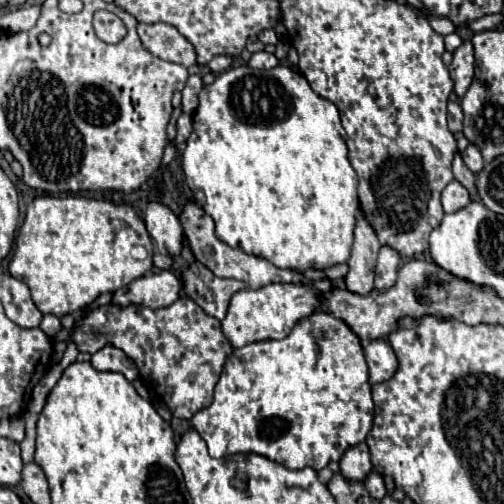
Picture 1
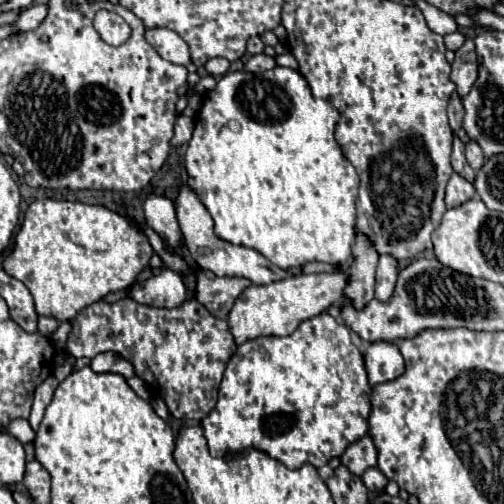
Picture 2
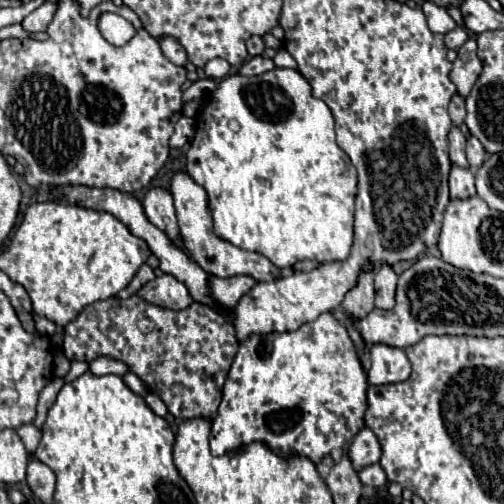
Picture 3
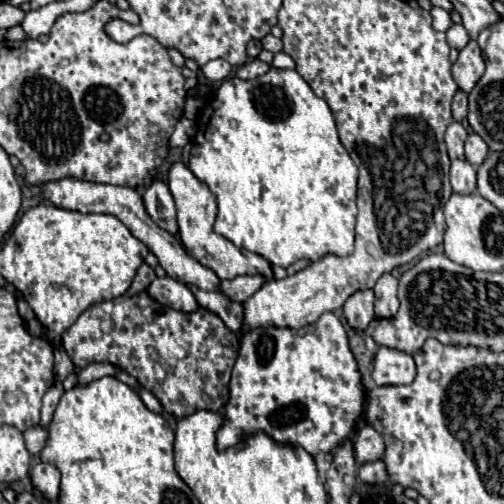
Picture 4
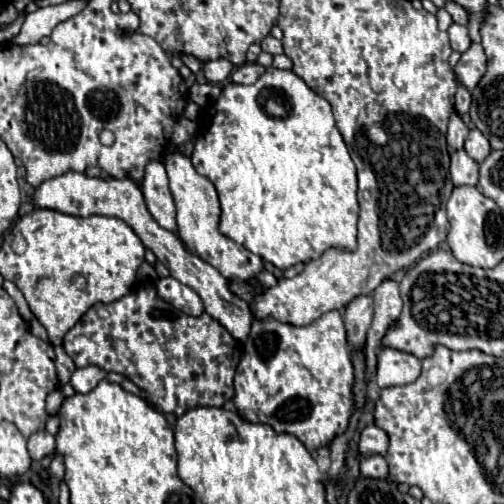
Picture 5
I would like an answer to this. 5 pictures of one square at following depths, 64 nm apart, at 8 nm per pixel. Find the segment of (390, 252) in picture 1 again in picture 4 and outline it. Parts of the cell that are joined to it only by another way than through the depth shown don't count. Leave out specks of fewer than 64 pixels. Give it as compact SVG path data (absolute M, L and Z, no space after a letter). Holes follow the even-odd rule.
M392 274L380 276L380 280L374 284L374 294L376 294L376 316L378 318L390 318L396 314L400 302L398 302L398 280Z

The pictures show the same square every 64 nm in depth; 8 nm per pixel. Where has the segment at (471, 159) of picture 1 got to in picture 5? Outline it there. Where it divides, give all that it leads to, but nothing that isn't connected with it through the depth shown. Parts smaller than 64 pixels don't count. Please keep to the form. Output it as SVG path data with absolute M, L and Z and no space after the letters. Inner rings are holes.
M470 130L468 138L466 138L466 144L464 144L464 150L468 152L468 156L472 156L472 160L476 162L482 162L488 154L490 154L490 144L486 140L486 136L480 132L480 130Z

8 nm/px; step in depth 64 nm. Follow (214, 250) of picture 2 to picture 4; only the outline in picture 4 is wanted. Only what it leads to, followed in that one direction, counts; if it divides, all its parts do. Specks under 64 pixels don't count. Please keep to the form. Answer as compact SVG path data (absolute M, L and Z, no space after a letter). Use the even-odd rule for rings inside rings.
M176 162L170 168L168 174L168 188L176 200L176 210L178 210L178 226L180 226L180 240L186 246L188 254L192 258L196 258L202 266L214 270L214 274L218 278L236 278L236 276L246 276L246 274L260 274L266 280L272 280L272 266L268 260L264 260L264 256L260 254L250 254L242 248L236 248L230 240L226 240L224 236L214 232L214 218L218 212L216 206L216 198L212 196L212 192L208 190L208 186L204 182L200 182L186 164Z

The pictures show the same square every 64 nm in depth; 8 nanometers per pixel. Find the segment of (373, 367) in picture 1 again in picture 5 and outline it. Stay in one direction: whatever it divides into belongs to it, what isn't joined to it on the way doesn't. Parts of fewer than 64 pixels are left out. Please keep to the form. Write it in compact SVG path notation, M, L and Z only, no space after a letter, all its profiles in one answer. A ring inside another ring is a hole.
M384 348L376 364L376 382L380 388L412 384L420 376L420 360L396 348Z

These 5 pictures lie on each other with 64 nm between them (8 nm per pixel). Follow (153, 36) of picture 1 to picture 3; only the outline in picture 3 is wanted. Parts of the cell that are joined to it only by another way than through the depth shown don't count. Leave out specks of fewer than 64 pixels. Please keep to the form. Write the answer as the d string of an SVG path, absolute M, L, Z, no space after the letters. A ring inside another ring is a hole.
M160 36L160 38L158 38L158 44L160 44L164 56L166 56L170 62L174 62L174 64L178 64L178 66L184 66L184 64L188 62L188 56L186 56L186 52L184 52L184 46L182 46L176 38L172 38L172 36Z

